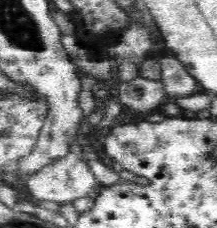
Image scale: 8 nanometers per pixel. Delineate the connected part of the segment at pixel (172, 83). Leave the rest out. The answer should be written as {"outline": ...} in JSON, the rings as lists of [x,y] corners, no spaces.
{"outline":[[[163,51],[157,63],[160,67],[160,80],[164,84],[166,94],[184,97],[197,92],[197,79],[188,73],[175,54]]]}

